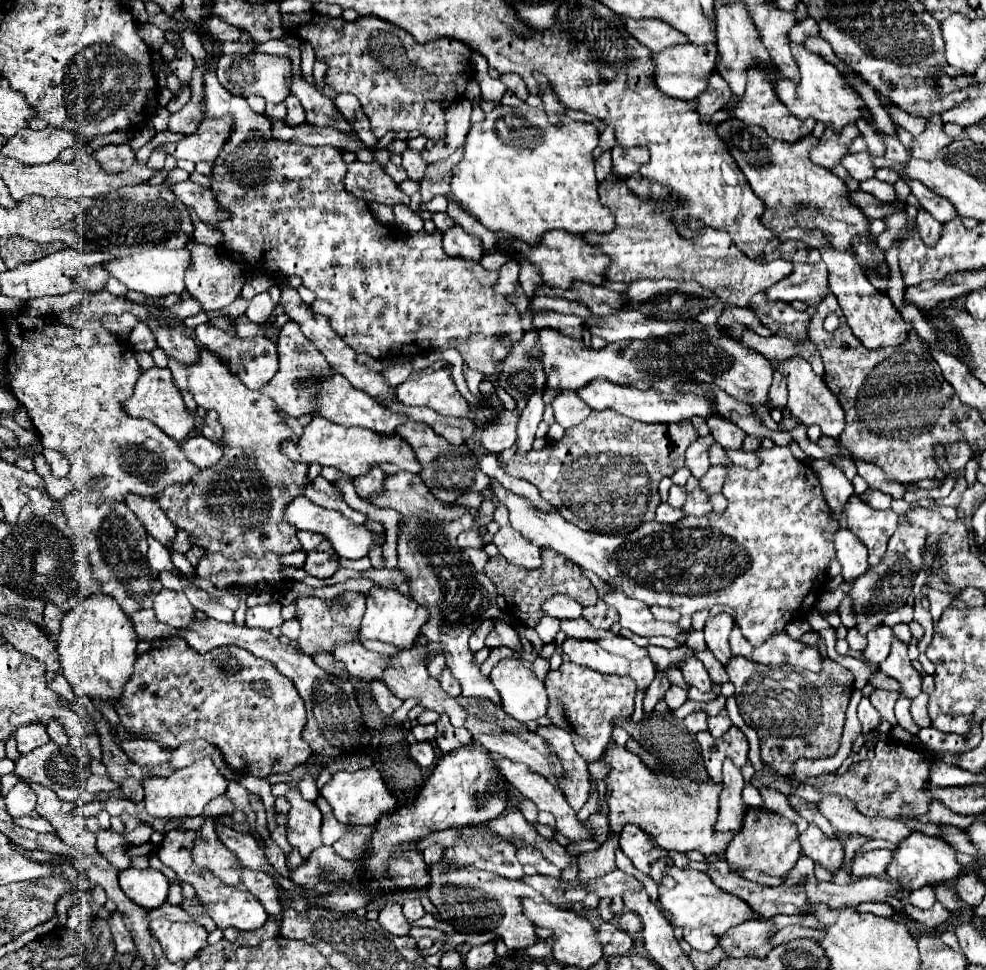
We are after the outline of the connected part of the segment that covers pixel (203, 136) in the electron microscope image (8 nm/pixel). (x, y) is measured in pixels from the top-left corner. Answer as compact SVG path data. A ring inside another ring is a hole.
M222 115L222 117L204 117L200 127L192 133L192 135L186 135L182 141L178 143L166 143L162 145L160 149L166 149L168 155L176 157L176 159L188 159L192 163L198 163L198 161L214 161L220 153L220 149L224 147L224 143L228 141L232 133L232 115Z

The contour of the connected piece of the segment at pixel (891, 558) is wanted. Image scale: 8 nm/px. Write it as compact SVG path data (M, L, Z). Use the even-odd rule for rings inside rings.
M908 511L902 513L900 521L898 521L898 529L888 541L888 551L886 551L882 563L876 567L870 567L870 571L866 571L860 579L854 581L850 597L854 601L854 615L856 615L856 623L858 623L856 625L858 633L866 635L870 629L878 627L890 611L906 605L906 599L912 593L914 579L920 571L920 563L922 563L920 555L922 555L922 549L926 545L926 535L928 535L926 529L914 527L910 523Z

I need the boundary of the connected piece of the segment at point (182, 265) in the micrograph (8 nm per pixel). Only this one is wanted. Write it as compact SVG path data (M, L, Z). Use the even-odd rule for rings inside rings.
M152 247L150 251L136 251L134 255L120 257L116 261L106 263L106 269L112 277L122 281L128 289L152 295L152 297L162 297L170 293L182 293L184 291L184 273L190 265L190 251L188 249L164 249L164 247Z

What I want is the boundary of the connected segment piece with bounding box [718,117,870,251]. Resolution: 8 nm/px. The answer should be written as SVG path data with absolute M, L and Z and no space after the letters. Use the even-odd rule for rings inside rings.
M736 117L720 123L718 135L746 175L752 191L764 201L766 213L762 215L762 225L772 233L780 235L790 227L820 229L838 251L850 251L852 239L858 235L870 237L870 219L850 201L846 183L832 171L810 161L814 135L804 137L800 143L784 143L770 139L760 127L750 127Z

